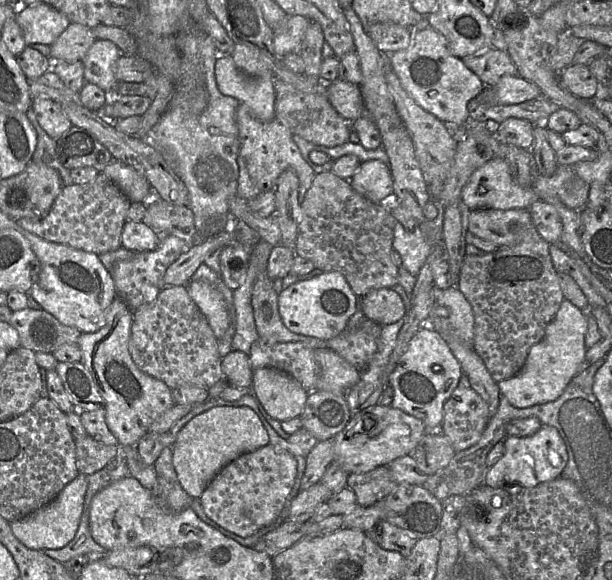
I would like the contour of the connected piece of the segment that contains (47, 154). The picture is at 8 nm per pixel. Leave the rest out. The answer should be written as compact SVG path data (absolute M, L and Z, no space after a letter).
M32 107L29 108L26 115L37 134L37 144L32 155L31 162L42 163L55 169L58 172L64 186L73 184L71 182L70 170L66 169L57 159L55 152L55 139L49 136L40 126Z

